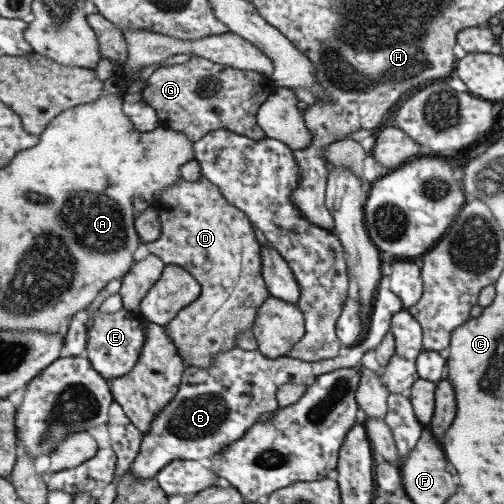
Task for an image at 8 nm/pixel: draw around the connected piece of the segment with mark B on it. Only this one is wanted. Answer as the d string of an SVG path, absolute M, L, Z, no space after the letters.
M382 275L370 308L366 338L349 347L345 356L339 354L335 358L303 362L287 356L268 359L257 350L247 351L235 347L218 352L208 369L185 367L177 392L153 417L148 431L142 434L136 458L133 458L128 467L131 477L153 479L171 460L210 459L246 434L261 413L269 413L278 408L275 393L281 385L289 382L309 384L325 372L358 366L361 356L368 350L373 350L389 332L393 314L402 309L401 299L389 290L386 276Z

